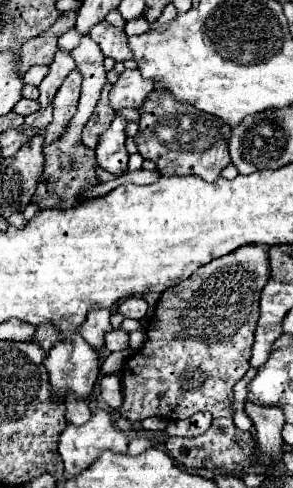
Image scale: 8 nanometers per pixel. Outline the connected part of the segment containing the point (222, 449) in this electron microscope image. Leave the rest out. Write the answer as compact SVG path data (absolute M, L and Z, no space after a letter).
M245 246L223 258L201 266L191 274L191 278L167 288L155 308L155 316L149 322L145 334L147 340L141 350L137 350L123 366L123 406L121 416L131 422L141 422L145 418L157 416L163 420L189 418L199 410L207 410L213 416L213 430L201 440L201 452L197 458L183 454L181 462L187 468L221 468L229 472L243 472L257 462L257 444L249 432L241 432L233 424L233 386L249 370L249 358L253 348L253 334L259 318L259 294L269 280L269 256L267 246Z

